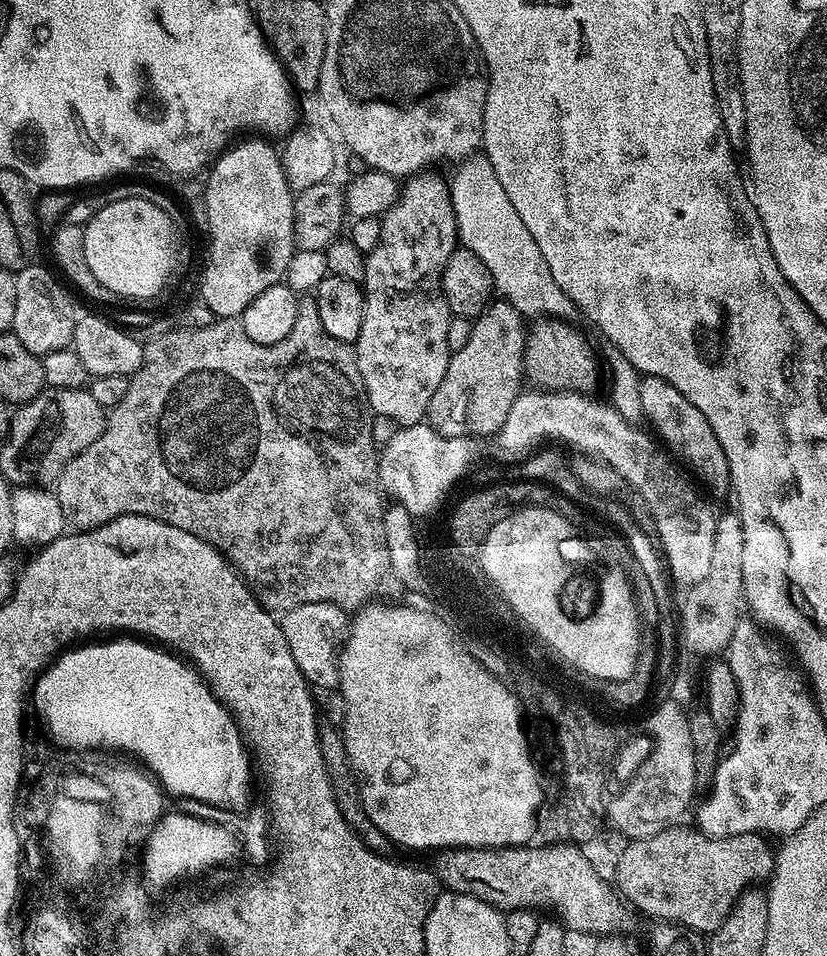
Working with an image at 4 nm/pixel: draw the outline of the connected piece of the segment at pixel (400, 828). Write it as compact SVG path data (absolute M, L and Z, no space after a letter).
M376 602L371 606L365 606L355 613L354 619L351 621L348 629L347 637L344 641L344 647L340 650L340 683L338 685L338 693L345 700L345 718L342 725L342 735L344 745L346 746L346 754L348 762L352 765L353 773L358 781L358 799L364 809L364 813L370 818L370 822L378 830L382 830L382 834L393 845L401 844L404 848L413 848L416 852L424 852L427 848L431 850L447 850L449 848L515 848L524 846L529 843L528 840L532 836L532 831L536 828L536 811L540 808L540 803L544 800L544 788L540 785L540 776L536 773L536 768L532 765L532 756L528 753L528 740L524 737L525 718L518 717L516 704L513 703L512 697L508 696L507 690L504 689L500 682L499 675L493 674L489 669L482 667L468 651L462 647L461 641L456 641L456 632L448 626L446 621L439 620L429 613L422 613L420 610L408 608L403 603L393 602Z

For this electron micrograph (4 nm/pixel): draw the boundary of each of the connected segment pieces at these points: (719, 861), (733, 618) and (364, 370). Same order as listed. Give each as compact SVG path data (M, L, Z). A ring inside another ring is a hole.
M673 826L663 828L658 834L647 838L636 838L620 852L616 860L616 884L614 888L625 901L629 900L640 912L653 916L653 921L666 924L681 924L693 932L711 934L716 932L730 914L743 892L750 886L756 886L771 877L774 867L774 848L767 844L761 833L747 832L737 836L727 836L715 840L706 836L695 827L680 828Z
M735 510L720 512L714 526L714 547L710 558L710 571L702 582L691 585L684 596L684 605L678 608L678 632L682 644L696 656L715 657L728 647L736 625L742 619L742 526Z
M429 170L403 181L396 203L380 220L382 238L378 246L367 253L364 262L362 330L358 330L354 345L358 374L362 374L362 386L366 390L369 409L375 415L392 418L402 428L421 423L427 417L430 398L434 398L434 390L438 390L442 377L446 375L450 355L446 330L452 316L440 287L446 262L450 262L450 254L458 246L458 237L449 181L436 174Z

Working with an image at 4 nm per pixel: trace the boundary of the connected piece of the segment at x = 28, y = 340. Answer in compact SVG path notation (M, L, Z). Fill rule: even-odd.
M34 262L30 267L16 273L18 302L14 302L14 322L10 332L18 338L18 342L22 342L22 346L26 346L26 350L41 358L54 350L62 350L71 345L78 319L78 311L72 305L73 293L57 280L40 262Z

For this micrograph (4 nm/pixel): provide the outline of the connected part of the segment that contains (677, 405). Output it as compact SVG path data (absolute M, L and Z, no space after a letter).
M641 375L640 395L643 419L652 423L651 431L659 437L663 447L669 453L677 452L688 463L687 471L700 484L704 483L712 492L727 493L730 488L730 466L726 462L722 442L714 438L714 430L710 430L710 422L706 422L702 410L698 410L698 406L692 405L687 398L682 398L682 394L678 394L678 390L674 390L674 386L666 382L666 378Z

